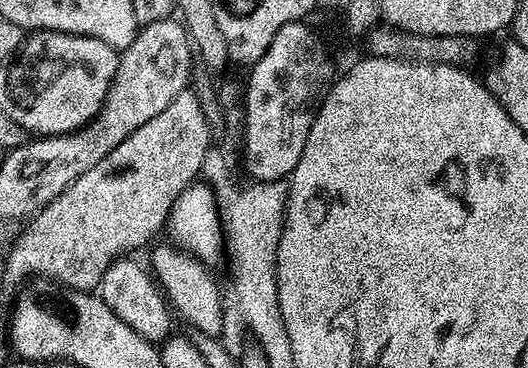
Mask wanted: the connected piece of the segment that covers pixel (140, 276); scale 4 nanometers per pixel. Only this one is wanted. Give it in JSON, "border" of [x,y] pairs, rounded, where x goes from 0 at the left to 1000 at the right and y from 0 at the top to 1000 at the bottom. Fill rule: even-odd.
{"border":[[[227,701],[216,707],[199,734],[195,764],[188,769],[184,785],[186,802],[195,807],[199,832],[237,875],[267,918],[288,929],[307,929],[326,910],[324,870],[328,872],[328,848],[320,834],[299,769],[290,758],[288,742],[277,726],[271,728],[256,701]]]}

